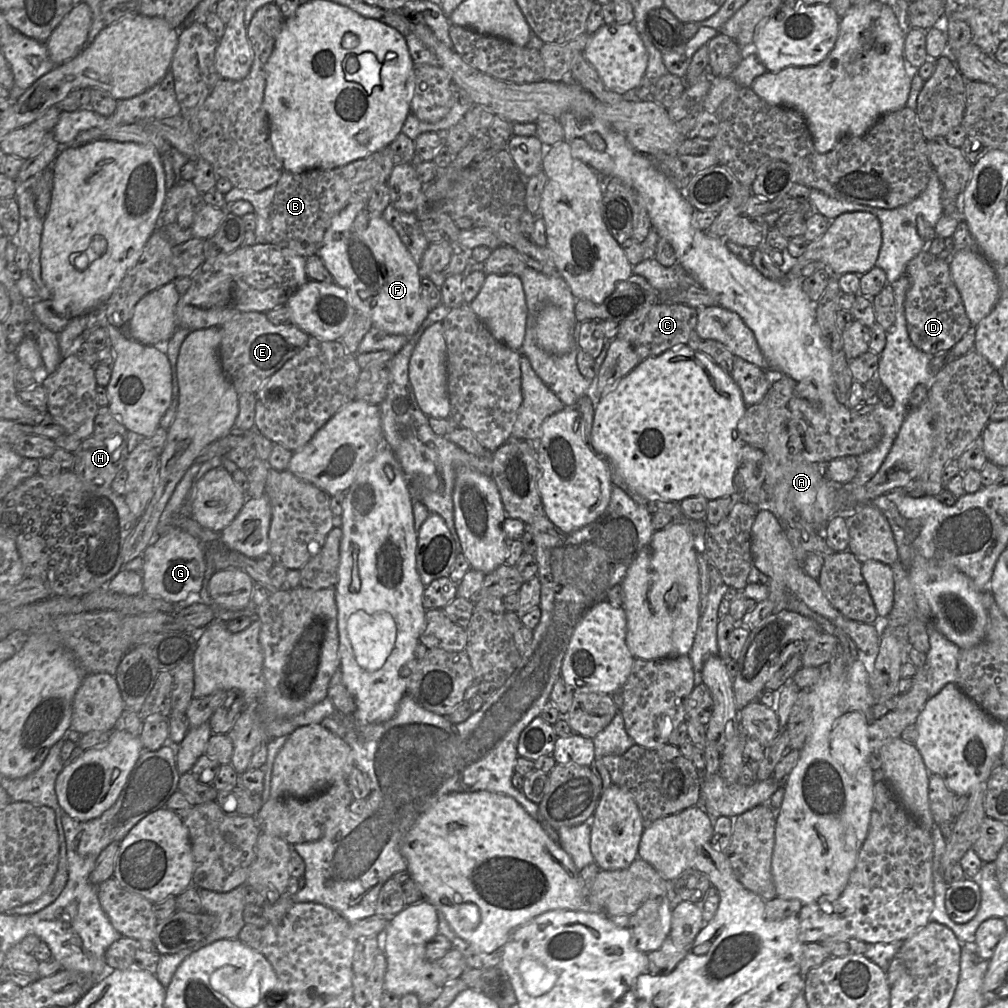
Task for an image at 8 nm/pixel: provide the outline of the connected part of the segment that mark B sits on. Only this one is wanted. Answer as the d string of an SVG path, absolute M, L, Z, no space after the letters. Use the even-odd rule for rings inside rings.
M388 145L363 159L334 169L312 169L297 174L284 170L276 182L270 206L268 244L291 250L304 258L317 254L332 219L350 204L367 203L373 189L387 183L393 167Z

